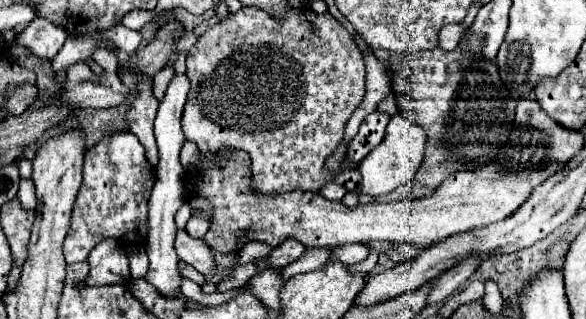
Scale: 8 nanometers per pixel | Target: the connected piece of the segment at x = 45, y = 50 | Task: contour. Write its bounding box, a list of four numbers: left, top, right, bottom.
[16,17,66,61]

